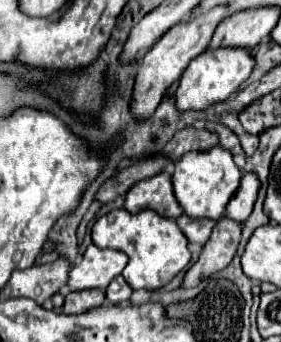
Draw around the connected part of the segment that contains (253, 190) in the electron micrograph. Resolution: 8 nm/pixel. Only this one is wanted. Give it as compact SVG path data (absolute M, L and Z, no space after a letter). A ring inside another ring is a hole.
M249 172L241 178L241 186L239 190L235 192L235 196L229 200L227 204L227 216L237 220L237 222L243 222L247 220L247 216L251 214L253 210L253 204L257 200L257 194L259 194L259 188L261 188L261 182L257 180L257 174Z

